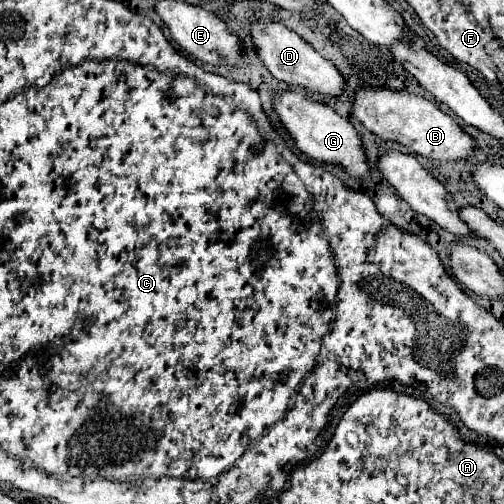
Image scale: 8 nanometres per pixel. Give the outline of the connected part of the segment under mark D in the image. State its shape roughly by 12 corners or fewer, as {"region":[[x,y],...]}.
{"region":[[251,26],[277,80],[339,98],[347,82],[293,30]]}

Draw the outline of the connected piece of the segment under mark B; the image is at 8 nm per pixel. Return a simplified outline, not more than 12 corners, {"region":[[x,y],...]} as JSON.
{"region":[[361,88],[353,116],[429,160],[469,160],[475,140],[437,104]]}

